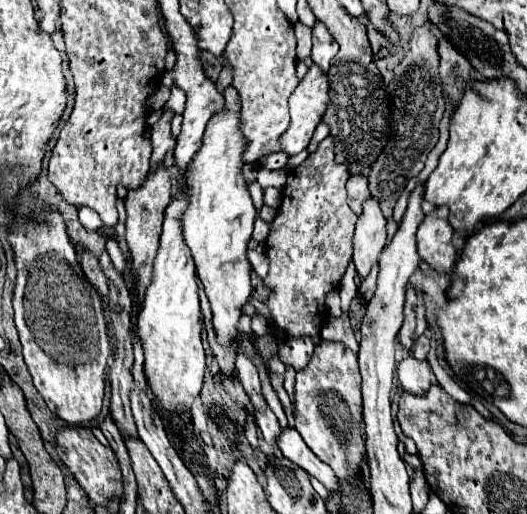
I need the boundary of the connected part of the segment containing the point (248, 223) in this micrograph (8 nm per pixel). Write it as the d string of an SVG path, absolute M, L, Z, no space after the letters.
M229 86L225 90L223 112L215 114L207 122L203 144L191 158L191 166L187 166L185 184L189 206L181 216L183 240L191 250L199 278L211 302L213 326L221 344L235 342L241 306L251 294L251 264L247 260L247 242L251 240L253 220L257 218L257 210L241 172L245 164L243 152L247 144L243 132L239 132L239 110L239 96Z

